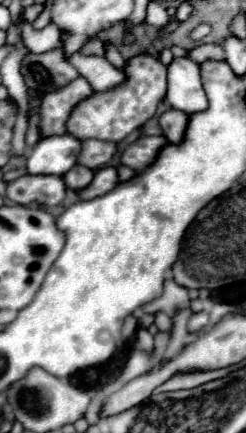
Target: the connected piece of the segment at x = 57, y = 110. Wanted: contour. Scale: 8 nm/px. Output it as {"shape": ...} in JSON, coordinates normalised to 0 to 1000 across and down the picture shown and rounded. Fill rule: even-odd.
{"shape":[[[309,178],[276,196],[171,224],[171,316],[268,307],[268,275],[301,242],[374,215],[366,192],[341,178]]]}

